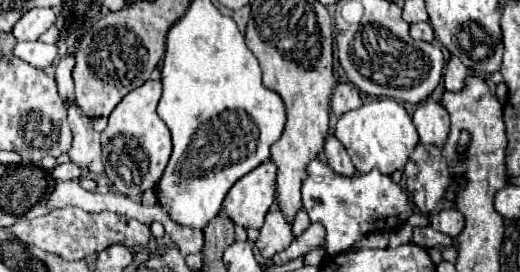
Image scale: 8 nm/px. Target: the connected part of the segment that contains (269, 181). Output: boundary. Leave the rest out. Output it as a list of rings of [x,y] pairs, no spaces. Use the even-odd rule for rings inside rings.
[[[263,162],[245,174],[225,196],[223,208],[227,216],[243,228],[261,228],[269,206],[275,200],[275,164]]]

